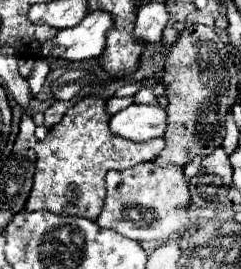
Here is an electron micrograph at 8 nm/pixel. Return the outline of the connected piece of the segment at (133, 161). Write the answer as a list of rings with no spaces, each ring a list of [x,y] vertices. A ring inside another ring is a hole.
[[[82,99],[76,107],[66,111],[60,123],[50,127],[44,141],[36,143],[36,173],[26,209],[46,209],[56,215],[76,215],[96,221],[104,197],[104,175],[110,169],[128,169],[142,161],[156,159],[164,149],[164,139],[150,139],[150,143],[134,143],[110,133],[104,99]]]

